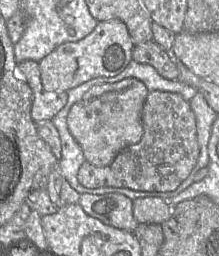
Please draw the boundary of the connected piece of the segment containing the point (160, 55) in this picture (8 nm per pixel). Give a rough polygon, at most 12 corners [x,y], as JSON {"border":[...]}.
{"border":[[153,40],[134,45],[132,59],[165,79],[179,79],[177,61]]}

